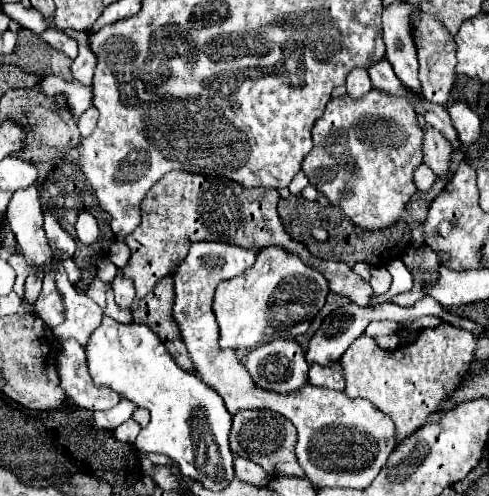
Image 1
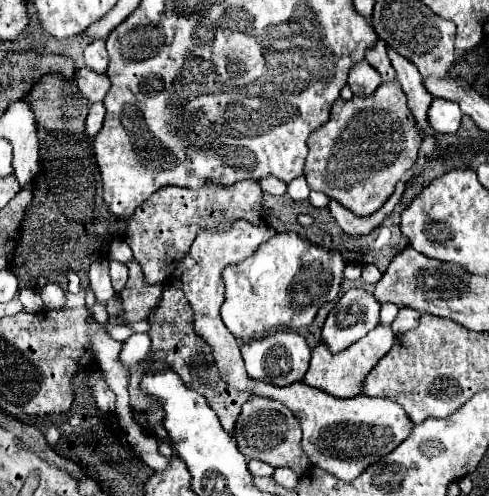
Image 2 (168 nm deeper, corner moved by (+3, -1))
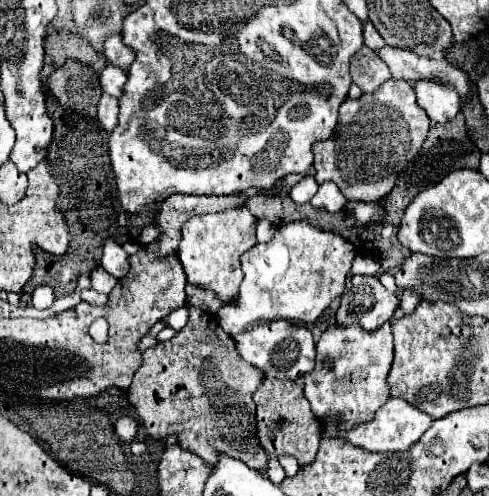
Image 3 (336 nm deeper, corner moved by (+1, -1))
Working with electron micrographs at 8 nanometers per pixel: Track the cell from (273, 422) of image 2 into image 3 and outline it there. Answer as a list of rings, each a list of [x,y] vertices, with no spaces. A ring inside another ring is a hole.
[[[264,379],[262,385],[254,393],[256,403],[256,435],[260,447],[274,457],[292,455],[300,465],[308,465],[314,461],[320,443],[320,421],[312,413],[302,387],[294,381],[278,381]]]

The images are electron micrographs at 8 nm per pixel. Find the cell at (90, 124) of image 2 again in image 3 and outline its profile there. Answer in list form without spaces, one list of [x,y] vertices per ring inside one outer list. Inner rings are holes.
[[[102,95],[98,103],[98,121],[108,133],[114,131],[114,127],[118,125],[118,99]]]

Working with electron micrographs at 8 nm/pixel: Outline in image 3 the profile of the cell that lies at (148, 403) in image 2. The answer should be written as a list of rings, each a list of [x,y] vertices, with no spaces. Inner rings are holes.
[[[194,305],[186,307],[190,313],[186,327],[170,341],[144,351],[140,369],[126,391],[128,403],[152,439],[176,435],[180,447],[196,453],[208,465],[214,465],[216,453],[222,451],[264,471],[270,457],[256,441],[256,405],[252,401],[264,375],[238,355],[234,339],[222,331],[212,313]]]

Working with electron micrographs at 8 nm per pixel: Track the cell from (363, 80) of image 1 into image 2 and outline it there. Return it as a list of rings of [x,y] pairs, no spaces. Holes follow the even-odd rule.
[[[366,59],[352,65],[348,85],[354,95],[372,95],[380,83],[382,83],[380,73]]]

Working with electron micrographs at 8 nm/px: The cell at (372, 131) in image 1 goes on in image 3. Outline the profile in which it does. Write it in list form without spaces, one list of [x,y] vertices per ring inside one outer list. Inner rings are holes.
[[[388,79],[370,95],[346,99],[340,105],[338,125],[332,137],[312,145],[316,183],[322,185],[324,181],[334,181],[350,201],[380,201],[392,191],[398,175],[420,151],[426,141],[428,125],[430,119],[416,105],[414,89],[406,81]]]

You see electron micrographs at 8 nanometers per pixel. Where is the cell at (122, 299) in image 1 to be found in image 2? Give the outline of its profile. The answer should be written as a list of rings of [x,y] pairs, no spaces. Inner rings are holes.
[[[108,259],[108,265],[110,265],[110,279],[112,279],[112,287],[116,289],[116,293],[122,291],[122,285],[126,285],[126,279],[128,279],[128,269],[124,263],[120,261],[114,261],[114,259]]]

